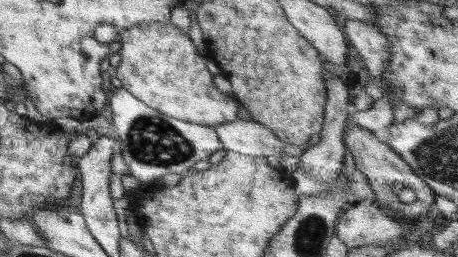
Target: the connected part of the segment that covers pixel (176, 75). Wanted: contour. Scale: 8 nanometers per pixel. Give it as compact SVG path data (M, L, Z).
M158 21L139 23L127 28L123 39L120 39L119 42L121 44L121 61L116 67L116 77L121 81L123 88L130 91L137 99L143 100L143 103L149 107L174 119L212 127L239 119L240 102L234 96L229 98L227 94L223 94L215 87L213 84L214 75L205 66L207 58L199 56L189 34L183 33L170 21L167 23L159 23Z

